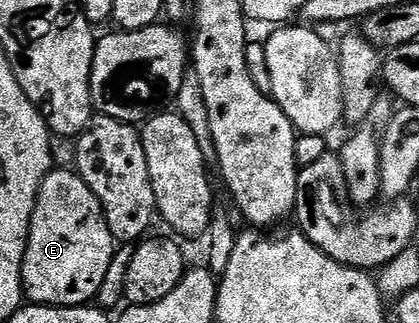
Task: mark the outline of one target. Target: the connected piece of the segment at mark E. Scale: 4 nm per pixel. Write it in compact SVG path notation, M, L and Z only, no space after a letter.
M53 168L40 185L32 223L28 225L28 247L22 264L24 293L29 303L37 306L82 306L97 297L102 282L109 271L118 243L112 237L102 204L75 169Z

